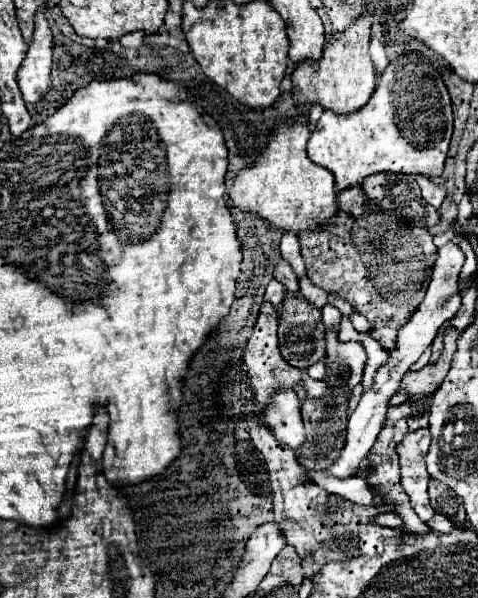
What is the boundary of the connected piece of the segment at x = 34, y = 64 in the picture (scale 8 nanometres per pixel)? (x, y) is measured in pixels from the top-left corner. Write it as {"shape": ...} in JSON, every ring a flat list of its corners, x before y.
{"shape":[[35,16,35,34,29,44,29,52,19,68,17,82,27,104,37,104,51,88,51,62,53,62,53,40,51,28,45,16]]}

